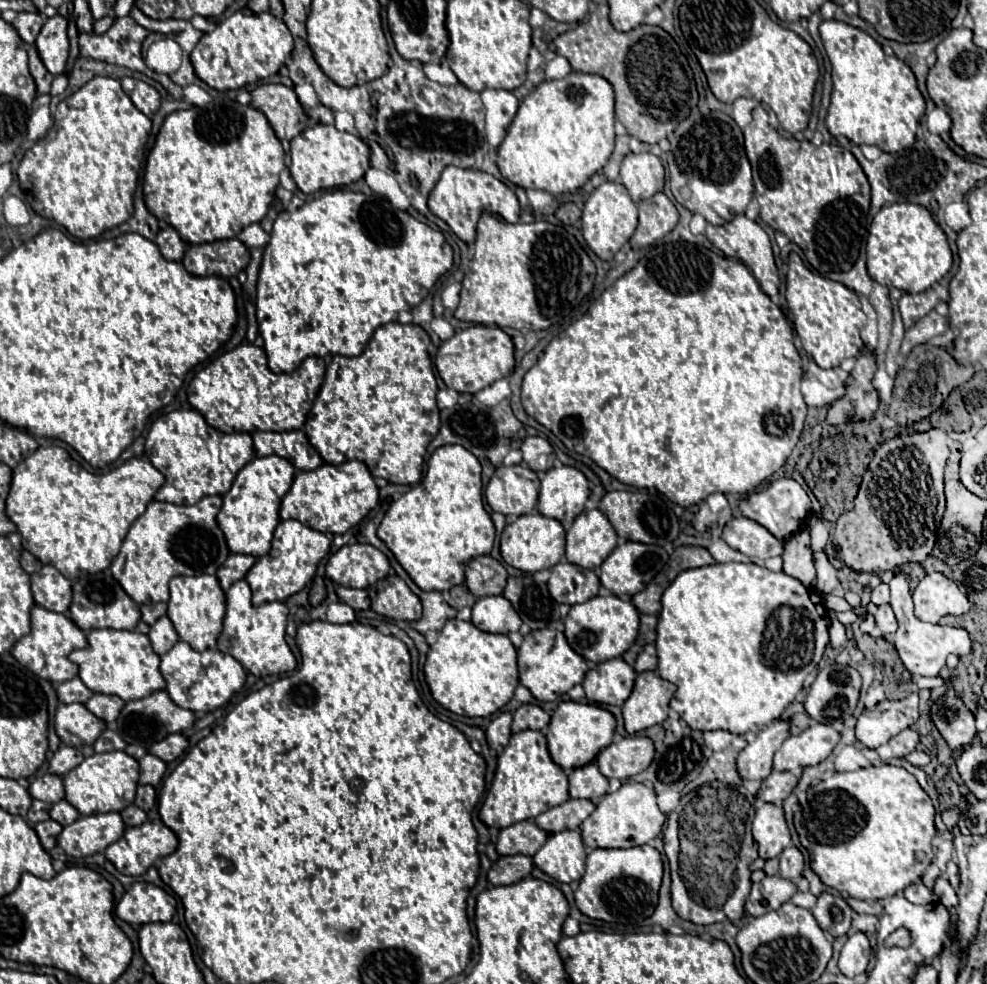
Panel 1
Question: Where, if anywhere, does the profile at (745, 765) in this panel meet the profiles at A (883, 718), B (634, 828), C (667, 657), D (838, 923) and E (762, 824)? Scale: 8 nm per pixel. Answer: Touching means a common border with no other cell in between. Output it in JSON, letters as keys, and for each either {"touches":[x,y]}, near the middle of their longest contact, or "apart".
{"A":"apart","B":"apart","C":{"touches":[767,725]},"D":"apart","E":"apart"}

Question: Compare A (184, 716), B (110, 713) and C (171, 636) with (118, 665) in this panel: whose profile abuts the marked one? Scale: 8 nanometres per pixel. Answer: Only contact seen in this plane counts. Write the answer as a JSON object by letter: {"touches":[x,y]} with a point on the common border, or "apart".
{"A":{"touches":[145,696]},"B":{"touches":[111,695]},"C":{"touches":[151,646]}}

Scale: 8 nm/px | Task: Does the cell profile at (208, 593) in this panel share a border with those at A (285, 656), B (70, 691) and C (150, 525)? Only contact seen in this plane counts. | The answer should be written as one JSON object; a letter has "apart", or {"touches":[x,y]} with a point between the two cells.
{"A":{"touches":[222,619]},"B":"apart","C":{"touches":[184,575]}}

